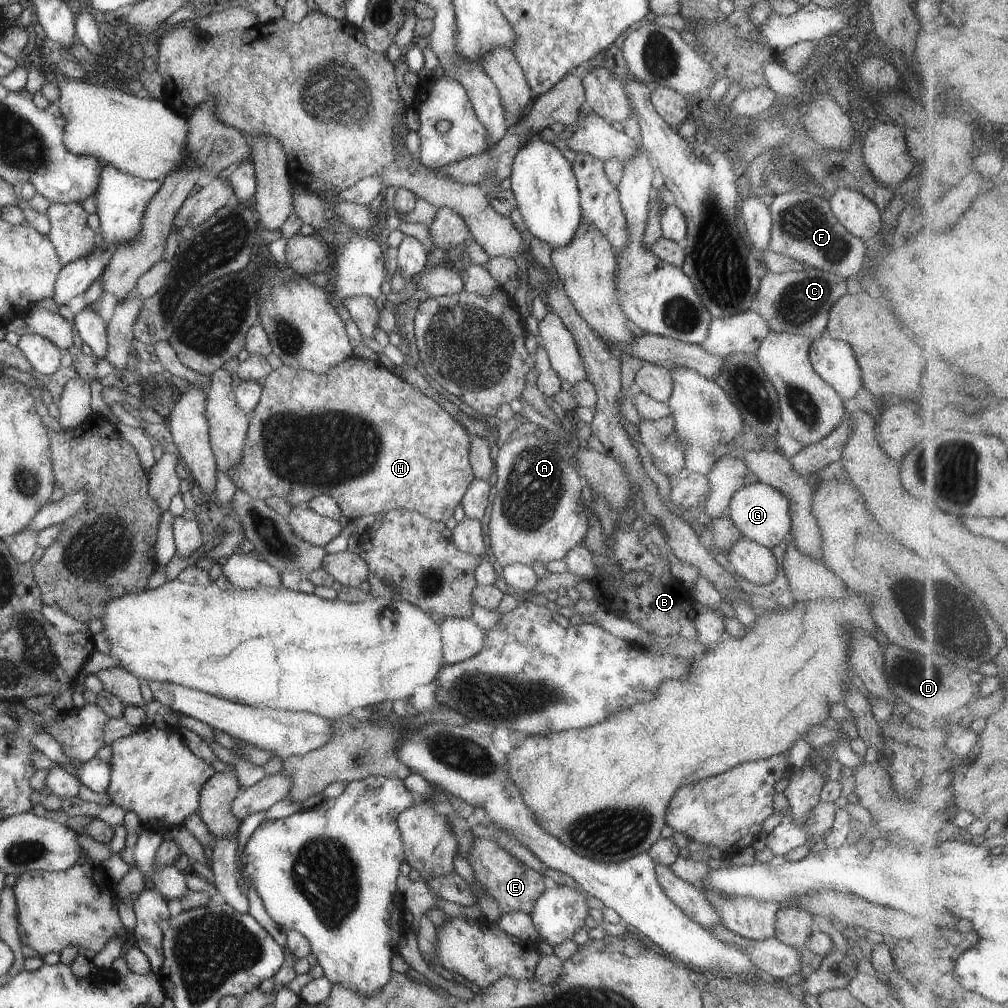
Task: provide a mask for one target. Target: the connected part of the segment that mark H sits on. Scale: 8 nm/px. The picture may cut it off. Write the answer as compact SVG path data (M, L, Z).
M346 357L327 373L320 374L306 369L292 368L283 365L272 369L262 382L263 389L260 400L254 407L252 418L249 420L247 435L241 450L241 459L232 467L227 475L232 478L238 489L249 494L253 499L265 500L269 496L284 498L290 505L307 503L318 495L328 495L340 505L344 516L357 519L368 514L384 514L392 509L408 509L422 513L426 518L435 521L447 521L453 516L456 506L461 503L462 497L470 483L475 479L473 468L469 459L470 435L467 430L448 414L435 400L412 386L381 361L371 361L362 357Z

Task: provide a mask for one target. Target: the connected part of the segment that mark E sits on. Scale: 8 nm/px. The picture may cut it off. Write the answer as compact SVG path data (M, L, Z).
M476 837L467 859L474 871L477 886L498 902L502 913L522 910L530 915L535 902L546 890L544 876L524 865L492 839Z

